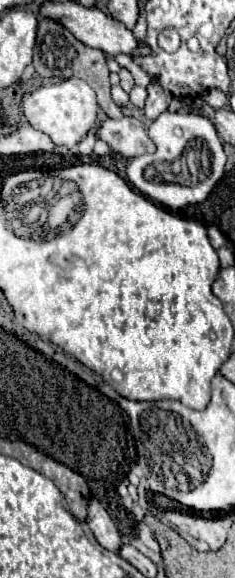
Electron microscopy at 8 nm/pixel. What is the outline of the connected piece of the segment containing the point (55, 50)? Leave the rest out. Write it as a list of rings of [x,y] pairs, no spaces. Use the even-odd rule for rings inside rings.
[[[45,16],[39,18],[37,42],[33,48],[33,66],[35,66],[37,74],[43,78],[71,78],[71,76],[75,76],[75,78],[85,80],[95,90],[99,106],[109,118],[123,116],[123,110],[111,100],[111,94],[109,94],[109,70],[107,70],[105,54],[101,50],[81,44],[61,22],[45,18]]]

